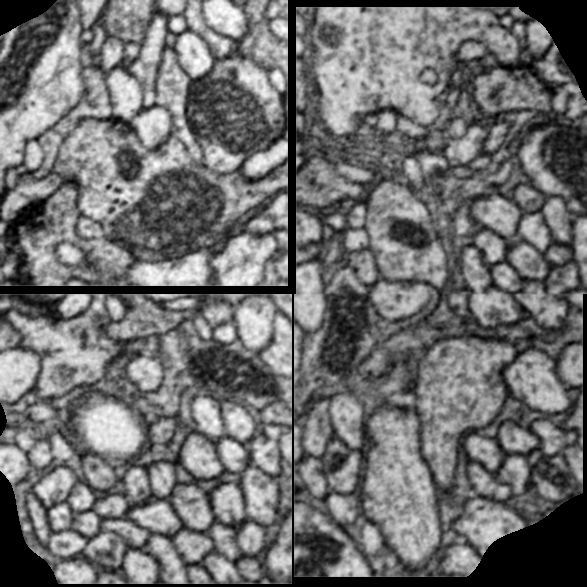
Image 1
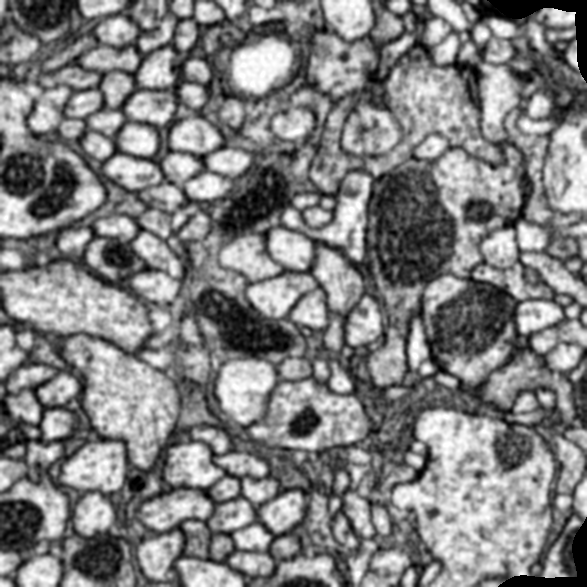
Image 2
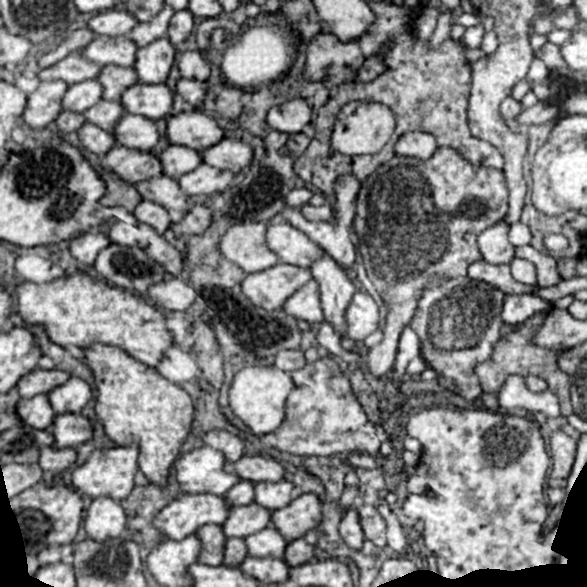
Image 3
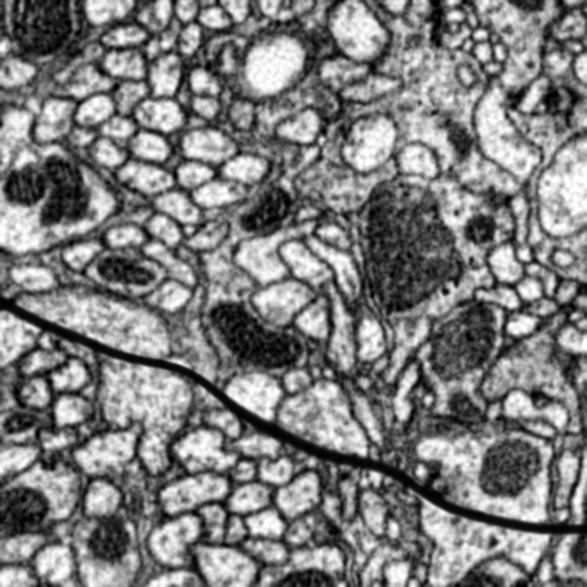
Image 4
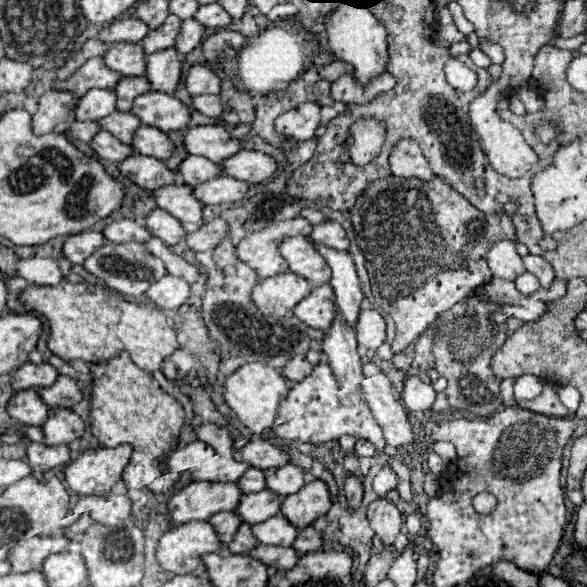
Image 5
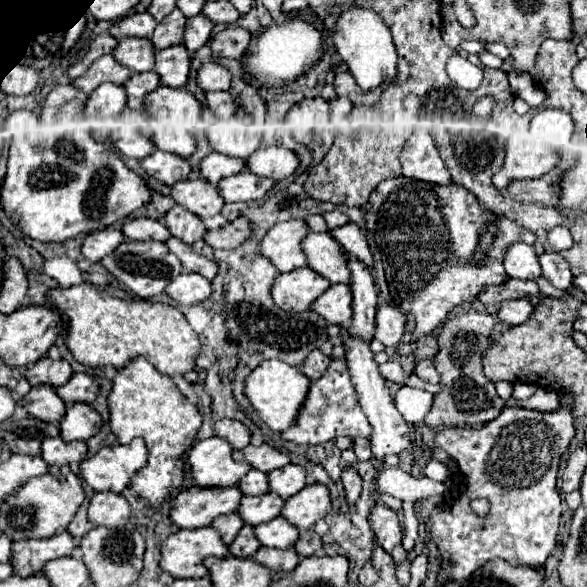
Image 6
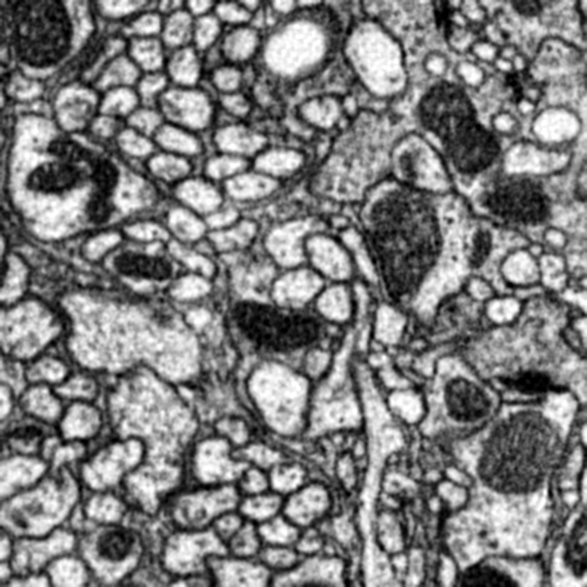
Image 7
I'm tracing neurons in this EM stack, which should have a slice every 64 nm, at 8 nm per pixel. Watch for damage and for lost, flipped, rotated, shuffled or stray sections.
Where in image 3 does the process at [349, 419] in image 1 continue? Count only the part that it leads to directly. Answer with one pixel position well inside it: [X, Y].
[171, 295]

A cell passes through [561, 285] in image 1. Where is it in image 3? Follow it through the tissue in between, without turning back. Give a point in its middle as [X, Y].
[212, 538]

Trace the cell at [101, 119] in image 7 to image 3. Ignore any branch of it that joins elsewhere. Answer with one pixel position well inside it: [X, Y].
[66, 121]

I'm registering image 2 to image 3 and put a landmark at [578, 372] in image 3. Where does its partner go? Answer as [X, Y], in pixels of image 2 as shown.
[586, 379]

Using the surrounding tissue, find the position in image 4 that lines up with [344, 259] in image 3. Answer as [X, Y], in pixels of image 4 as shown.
[349, 278]

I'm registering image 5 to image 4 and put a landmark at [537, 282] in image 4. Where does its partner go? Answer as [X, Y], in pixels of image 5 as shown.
[531, 276]

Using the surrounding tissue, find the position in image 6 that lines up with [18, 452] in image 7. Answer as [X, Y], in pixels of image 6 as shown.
[23, 452]

